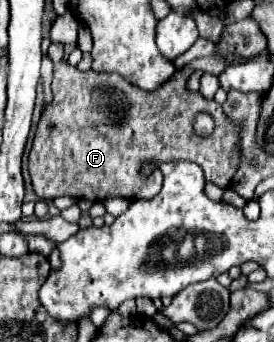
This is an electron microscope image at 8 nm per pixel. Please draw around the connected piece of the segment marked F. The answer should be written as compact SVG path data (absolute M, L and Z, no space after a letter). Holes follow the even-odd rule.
M52 43L48 55L54 63L54 99L42 113L28 157L32 187L40 199L48 201L60 195L90 201L104 197L150 199L161 190L163 176L154 171L150 179L140 179L138 167L148 159L192 161L204 169L208 181L222 189L230 185L238 169L236 129L226 121L216 101L208 101L188 89L192 65L178 69L156 91L144 91L118 73L84 73L72 67L66 61L62 43ZM198 111L210 113L216 121L210 137L192 133L192 119Z

